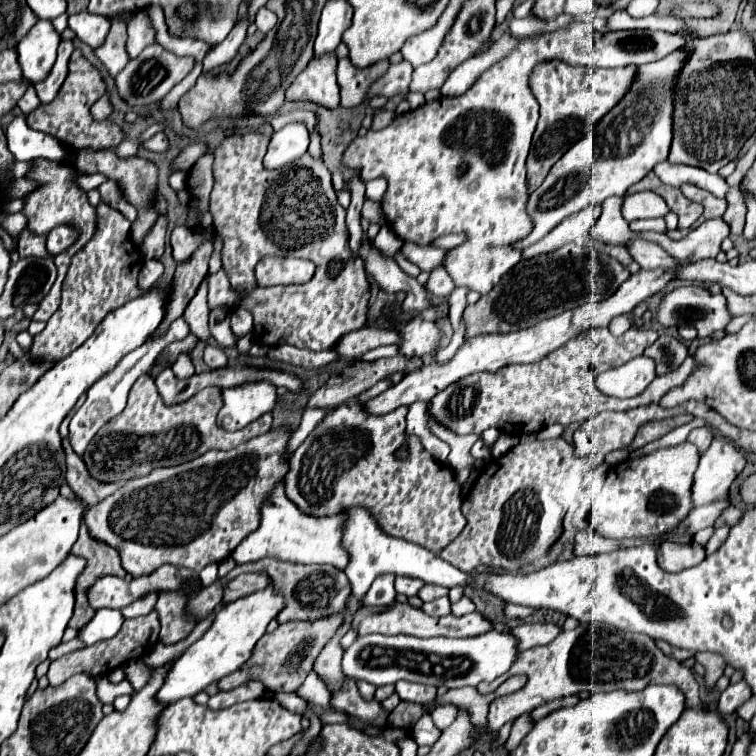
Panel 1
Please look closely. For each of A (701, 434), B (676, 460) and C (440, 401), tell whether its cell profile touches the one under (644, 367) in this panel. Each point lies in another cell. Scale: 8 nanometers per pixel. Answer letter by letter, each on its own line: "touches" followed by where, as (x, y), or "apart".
A: apart
B: apart
C: touches (614, 368)

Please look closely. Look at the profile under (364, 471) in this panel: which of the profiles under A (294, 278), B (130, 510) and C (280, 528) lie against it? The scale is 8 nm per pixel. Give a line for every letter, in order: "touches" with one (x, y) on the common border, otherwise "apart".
A: apart
B: touches (288, 468)
C: touches (301, 510)

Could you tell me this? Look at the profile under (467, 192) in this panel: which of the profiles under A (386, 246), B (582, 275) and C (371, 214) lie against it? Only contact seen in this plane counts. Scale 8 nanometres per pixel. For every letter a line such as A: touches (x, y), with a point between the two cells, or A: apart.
A: touches (394, 232)
B: touches (501, 277)
C: touches (383, 213)

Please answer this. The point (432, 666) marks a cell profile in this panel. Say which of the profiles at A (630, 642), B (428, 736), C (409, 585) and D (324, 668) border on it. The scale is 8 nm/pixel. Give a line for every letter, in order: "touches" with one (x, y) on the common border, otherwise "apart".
A: touches (500, 674)
B: apart
C: apart
D: touches (340, 664)

